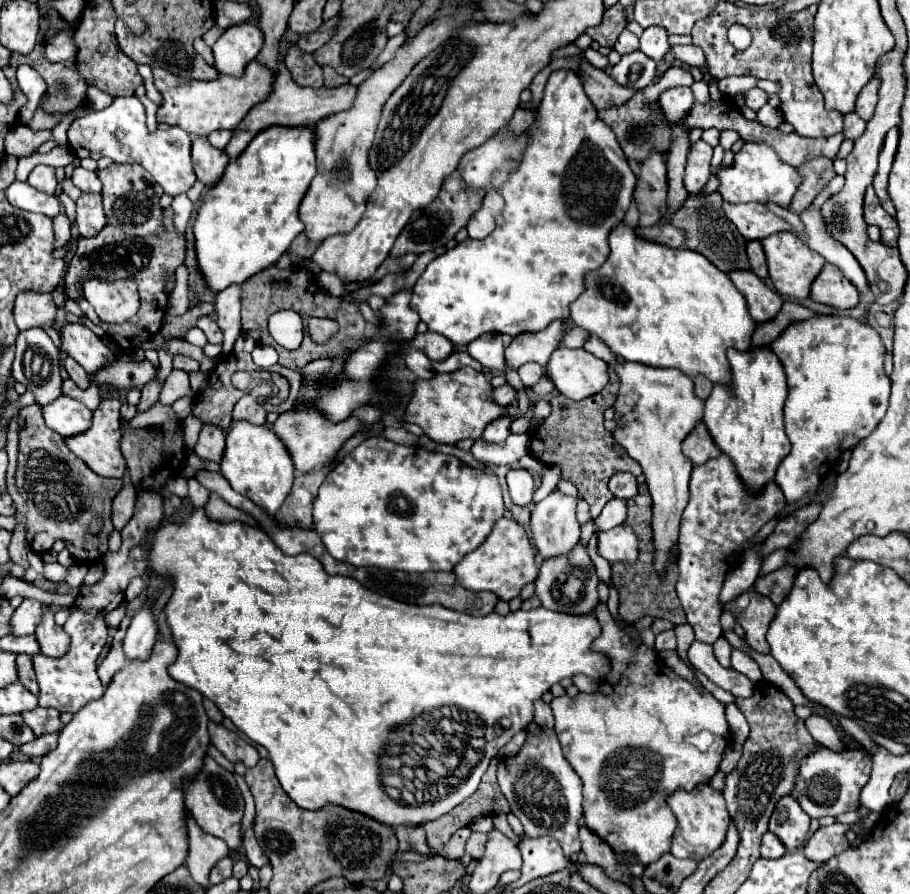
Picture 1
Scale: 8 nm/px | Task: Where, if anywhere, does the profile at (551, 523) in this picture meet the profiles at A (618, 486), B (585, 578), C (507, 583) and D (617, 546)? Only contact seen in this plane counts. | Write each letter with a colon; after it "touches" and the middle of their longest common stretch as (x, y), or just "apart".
A: apart
B: touches (559, 556)
C: touches (534, 548)
D: apart

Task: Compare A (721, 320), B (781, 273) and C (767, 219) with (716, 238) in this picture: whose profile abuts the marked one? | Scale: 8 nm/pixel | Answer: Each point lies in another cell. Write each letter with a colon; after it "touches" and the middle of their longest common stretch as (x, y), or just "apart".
A: touches (707, 259)
B: apart
C: touches (732, 222)

